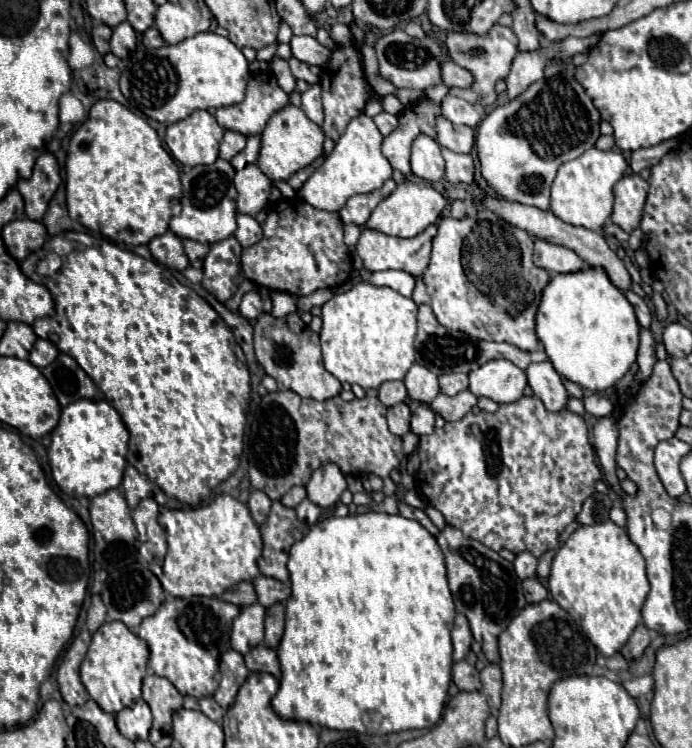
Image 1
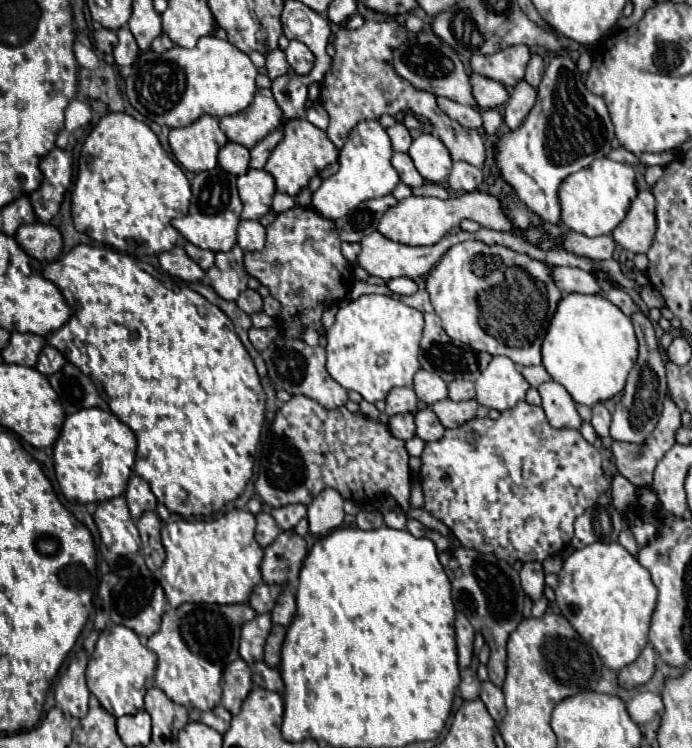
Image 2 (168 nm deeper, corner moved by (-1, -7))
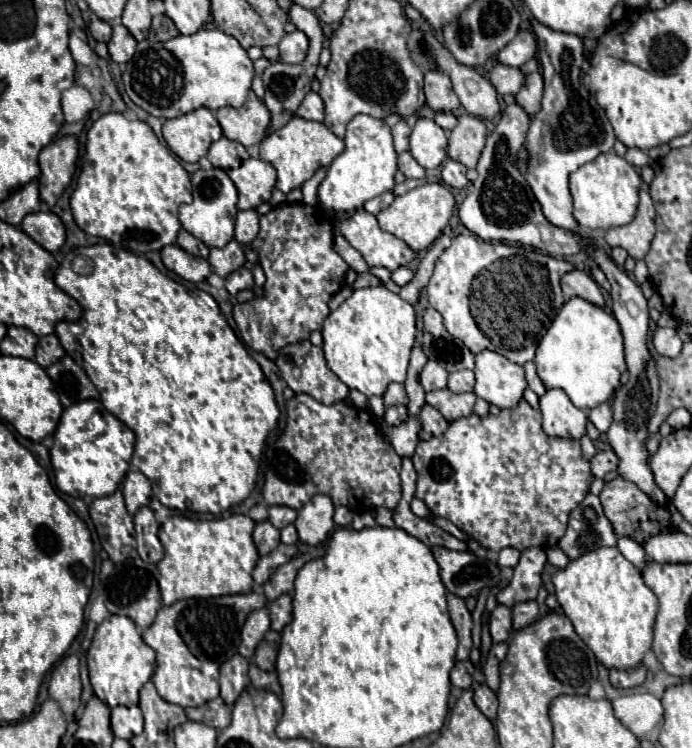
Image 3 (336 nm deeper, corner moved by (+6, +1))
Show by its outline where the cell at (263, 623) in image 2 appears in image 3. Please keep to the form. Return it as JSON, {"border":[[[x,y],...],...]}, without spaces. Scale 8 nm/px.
{"border":[[[259,608],[253,610],[241,630],[241,648],[239,654],[245,658],[253,658],[255,654],[255,646],[261,642],[261,638],[265,636],[265,632],[271,626],[271,618],[269,618],[269,610],[267,608]]]}

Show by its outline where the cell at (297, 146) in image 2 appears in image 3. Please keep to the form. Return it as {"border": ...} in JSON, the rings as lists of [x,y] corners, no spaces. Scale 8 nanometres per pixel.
{"border":[[[293,116],[283,128],[265,136],[265,140],[259,144],[259,150],[261,158],[277,170],[277,188],[287,194],[309,180],[319,168],[329,168],[331,160],[345,150],[345,142],[337,138],[325,124]]]}

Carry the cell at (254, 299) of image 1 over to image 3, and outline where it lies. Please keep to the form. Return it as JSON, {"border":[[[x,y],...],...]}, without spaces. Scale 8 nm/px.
{"border":[[[241,266],[239,270],[235,270],[235,272],[231,272],[227,278],[225,278],[225,288],[227,288],[227,292],[231,294],[231,296],[235,296],[237,292],[241,292],[241,290],[245,290],[245,288],[253,288],[255,284],[253,284],[253,274],[251,274],[251,270],[249,268],[245,268],[245,266]]]}

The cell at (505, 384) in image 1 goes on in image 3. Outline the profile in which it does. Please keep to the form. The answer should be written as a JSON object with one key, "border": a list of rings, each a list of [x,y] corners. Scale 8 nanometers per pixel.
{"border":[[[491,350],[477,354],[475,378],[475,394],[497,408],[515,408],[527,388],[523,368]]]}

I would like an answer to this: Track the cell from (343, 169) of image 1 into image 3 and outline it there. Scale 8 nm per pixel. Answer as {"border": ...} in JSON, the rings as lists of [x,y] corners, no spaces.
{"border":[[[357,114],[347,124],[345,150],[331,162],[325,180],[319,186],[319,204],[335,212],[355,212],[383,192],[393,190],[397,172],[397,152],[393,148],[391,128],[373,116]]]}

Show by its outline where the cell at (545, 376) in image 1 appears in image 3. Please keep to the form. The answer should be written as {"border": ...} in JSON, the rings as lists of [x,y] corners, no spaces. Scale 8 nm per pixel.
{"border":[[[547,390],[541,398],[543,430],[551,438],[581,440],[587,434],[587,414],[573,406],[563,390]]]}

